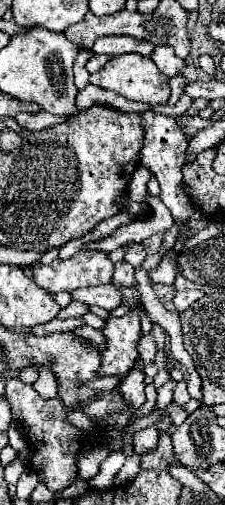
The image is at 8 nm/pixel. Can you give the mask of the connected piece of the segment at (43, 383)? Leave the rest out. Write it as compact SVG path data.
M44 365L44 369L40 369L40 375L34 383L34 389L40 393L42 399L52 399L56 395L56 377L50 371L50 365Z

